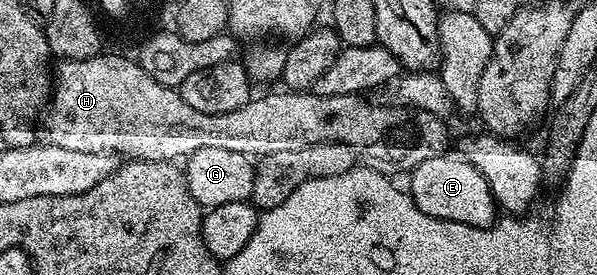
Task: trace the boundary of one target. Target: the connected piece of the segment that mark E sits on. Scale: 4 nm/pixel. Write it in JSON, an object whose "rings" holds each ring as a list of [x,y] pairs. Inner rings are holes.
{"rings":[[[444,153],[421,161],[409,173],[412,201],[429,217],[457,221],[470,227],[490,227],[497,218],[495,197],[481,172],[455,153]],[[496,211],[496,212],[495,212]]]}

